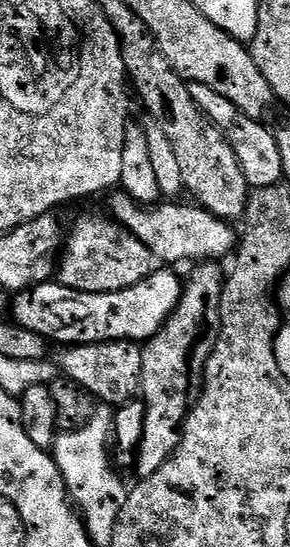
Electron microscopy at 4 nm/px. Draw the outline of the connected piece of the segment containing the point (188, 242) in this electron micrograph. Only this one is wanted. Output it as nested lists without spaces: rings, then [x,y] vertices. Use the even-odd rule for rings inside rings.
[[[114,193],[109,196],[110,211],[114,222],[131,231],[132,234],[141,241],[152,254],[155,260],[162,265],[174,265],[170,263],[190,263],[197,265],[203,261],[222,261],[226,254],[229,256],[236,247],[236,231],[234,231],[227,220],[216,217],[210,211],[205,211],[203,207],[189,205],[190,207],[181,207],[178,201],[162,201],[157,205],[139,205],[135,203],[132,197],[124,193]]]

